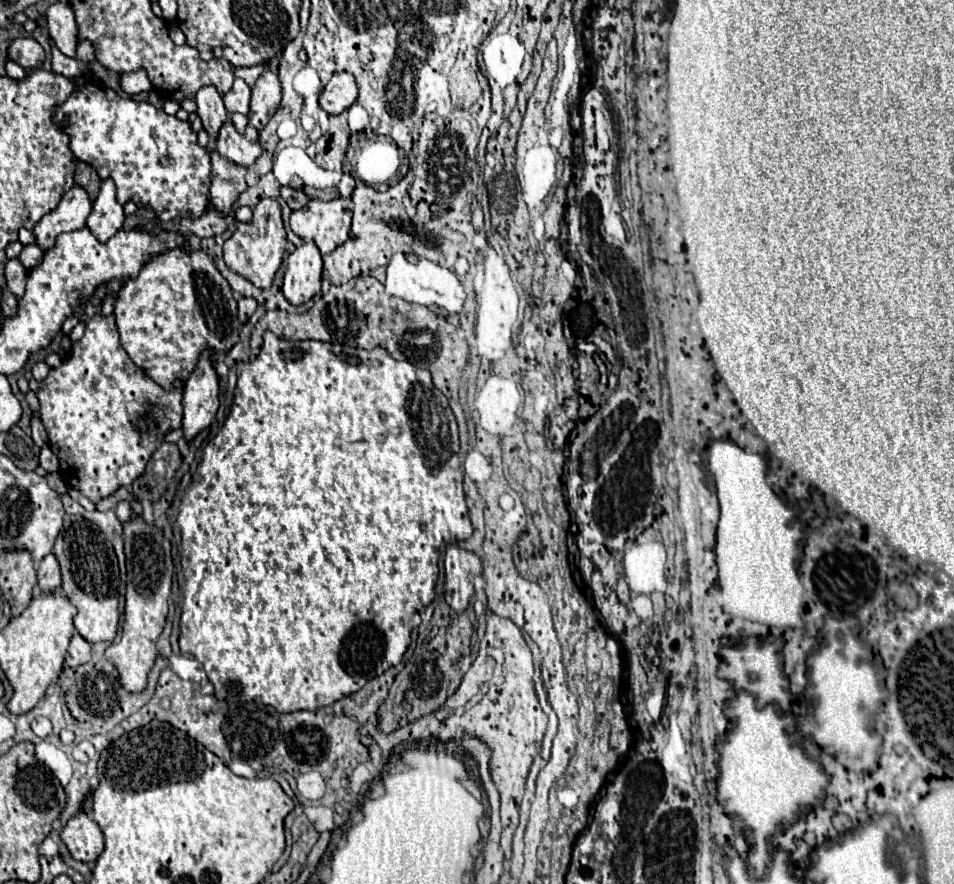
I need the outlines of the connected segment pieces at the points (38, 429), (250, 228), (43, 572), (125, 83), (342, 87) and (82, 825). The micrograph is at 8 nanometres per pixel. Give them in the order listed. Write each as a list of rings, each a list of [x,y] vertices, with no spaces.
[[[32,415],[30,427],[32,427],[32,441],[38,447],[46,447],[48,445],[48,435],[46,435],[46,429],[44,429],[44,425],[42,425],[42,421],[40,421],[38,415]]]
[[[262,199],[254,207],[254,217],[250,223],[236,223],[232,239],[224,243],[224,261],[238,275],[252,281],[256,287],[266,289],[272,285],[274,273],[278,271],[286,251],[286,231],[280,217],[280,205],[274,199]]]
[[[54,553],[46,555],[38,565],[38,589],[60,589],[60,565]]]
[[[138,69],[138,71],[130,71],[130,73],[122,73],[122,79],[120,79],[120,85],[126,93],[130,95],[136,95],[136,93],[142,93],[142,91],[148,91],[152,87],[148,75],[144,69]]]
[[[334,73],[334,77],[328,81],[320,95],[320,107],[328,115],[338,115],[344,109],[348,109],[358,97],[358,87],[356,79],[352,73]]]
[[[78,811],[62,829],[62,841],[66,843],[70,855],[84,863],[94,863],[104,851],[104,835],[96,821],[92,821],[84,811]]]

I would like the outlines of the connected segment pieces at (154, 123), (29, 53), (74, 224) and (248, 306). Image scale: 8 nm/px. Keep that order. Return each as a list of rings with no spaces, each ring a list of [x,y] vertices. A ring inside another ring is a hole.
[[[86,75],[74,77],[72,81],[74,91],[70,97],[54,107],[54,123],[64,125],[64,133],[70,137],[70,149],[76,159],[92,165],[102,181],[112,179],[116,183],[118,203],[124,205],[134,201],[140,209],[152,207],[160,221],[180,221],[184,217],[198,219],[204,215],[210,197],[210,149],[198,145],[190,121],[180,121],[146,101],[124,99],[110,87],[104,87]]]
[[[32,37],[14,39],[8,47],[8,59],[18,63],[22,69],[40,69],[44,63],[44,49]]]
[[[72,185],[60,199],[58,207],[44,215],[34,225],[34,237],[42,251],[48,251],[56,245],[56,237],[66,231],[78,231],[86,227],[86,219],[92,211],[92,203],[86,191],[80,185]]]
[[[242,297],[238,299],[238,319],[242,323],[246,323],[250,319],[250,315],[256,311],[256,299],[254,297]]]

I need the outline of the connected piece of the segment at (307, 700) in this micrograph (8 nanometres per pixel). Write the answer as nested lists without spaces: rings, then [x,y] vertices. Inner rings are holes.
[[[264,333],[264,345],[258,353],[258,357],[250,363],[238,363],[238,385],[234,389],[234,403],[230,409],[230,415],[224,421],[224,427],[218,431],[218,435],[206,445],[200,467],[196,469],[192,483],[186,489],[186,495],[180,503],[180,513],[178,513],[178,527],[181,531],[182,551],[181,564],[184,569],[184,603],[182,603],[182,621],[180,621],[180,651],[194,655],[202,665],[204,671],[214,685],[214,695],[216,699],[226,699],[226,701],[262,701],[264,705],[272,705],[280,713],[292,713],[292,711],[302,711],[302,709],[318,709],[332,705],[334,701],[352,695],[364,687],[364,683],[386,669],[398,665],[402,661],[404,651],[408,649],[410,643],[410,619],[418,609],[424,609],[432,599],[434,599],[434,587],[438,581],[438,559],[444,549],[456,541],[466,541],[472,535],[472,525],[466,509],[466,499],[462,491],[462,465],[458,459],[458,425],[452,415],[452,409],[448,405],[448,399],[438,391],[430,379],[428,369],[418,369],[408,361],[396,361],[392,359],[386,349],[374,347],[372,351],[366,349],[356,349],[356,347],[346,347],[346,345],[332,345],[324,341],[288,341],[280,339],[274,333]]]

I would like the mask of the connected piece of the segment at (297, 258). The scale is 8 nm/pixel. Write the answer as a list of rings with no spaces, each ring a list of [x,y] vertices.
[[[304,243],[288,255],[282,292],[292,305],[302,305],[320,293],[322,257],[314,243]]]

